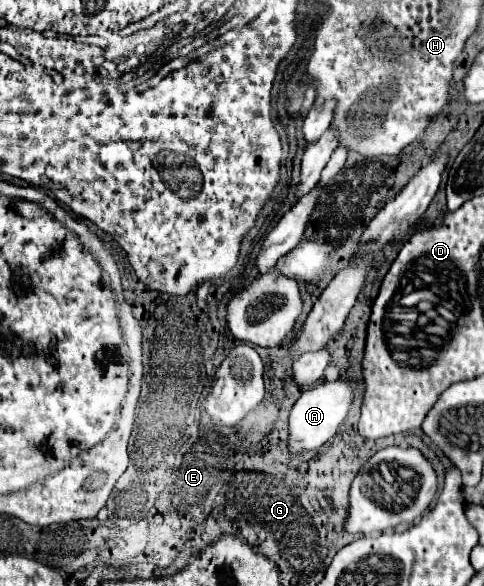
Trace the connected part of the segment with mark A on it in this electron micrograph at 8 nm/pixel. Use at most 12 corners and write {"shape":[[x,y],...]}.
{"shape":[[348,381],[302,393],[288,419],[288,451],[332,439],[354,403]]}

